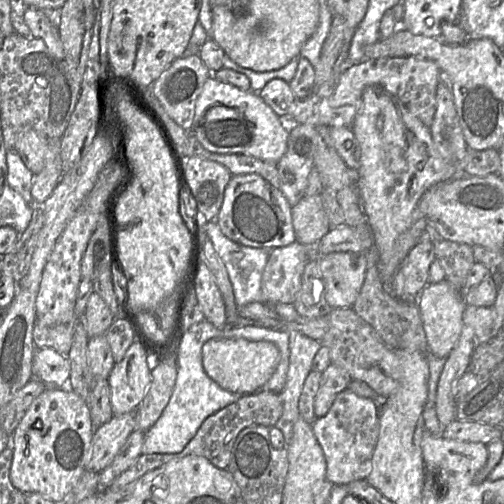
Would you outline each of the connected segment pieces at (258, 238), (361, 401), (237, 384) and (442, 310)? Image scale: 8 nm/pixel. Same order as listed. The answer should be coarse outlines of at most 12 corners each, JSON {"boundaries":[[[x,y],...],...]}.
{"boundaries":[[[255,173],[226,186],[216,223],[238,244],[296,241],[281,191]],[[345,389],[312,430],[329,482],[367,479],[375,400]],[[214,338],[206,374],[239,395],[261,390],[279,362],[268,341]],[[447,280],[417,298],[428,352],[446,359],[464,327],[466,303]]]}

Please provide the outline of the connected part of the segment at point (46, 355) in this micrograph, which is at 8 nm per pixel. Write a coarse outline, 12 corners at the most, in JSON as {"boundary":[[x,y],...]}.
{"boundary":[[52,348],[36,349],[33,376],[68,387],[70,363]]}

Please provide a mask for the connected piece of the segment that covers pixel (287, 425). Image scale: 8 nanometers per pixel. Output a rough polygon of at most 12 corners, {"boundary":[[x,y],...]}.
{"boundary":[[289,330],[289,367],[276,423],[290,442],[321,342]]}

